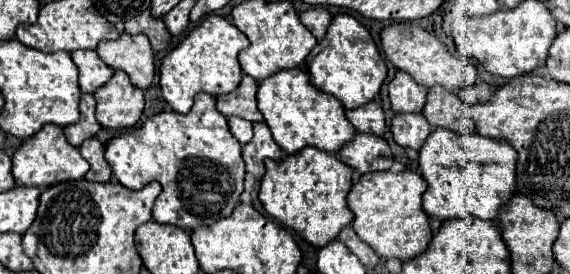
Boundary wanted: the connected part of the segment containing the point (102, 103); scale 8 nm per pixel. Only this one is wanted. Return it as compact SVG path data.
M114 70L104 88L94 92L96 120L106 128L132 128L144 110L144 92L132 88L128 74Z

